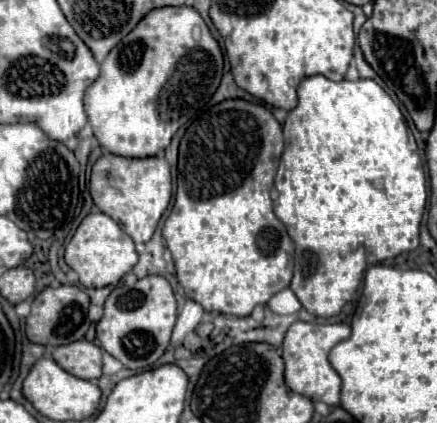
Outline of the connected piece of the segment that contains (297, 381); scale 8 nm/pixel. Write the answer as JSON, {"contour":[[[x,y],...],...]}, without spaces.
{"contour":[[[311,322],[291,324],[281,346],[281,356],[285,360],[285,384],[293,392],[311,398],[313,402],[321,400],[329,406],[337,406],[341,380],[339,380],[339,374],[331,368],[327,354],[335,344],[349,338],[349,334],[351,334],[351,328],[347,324],[311,324]]]}

